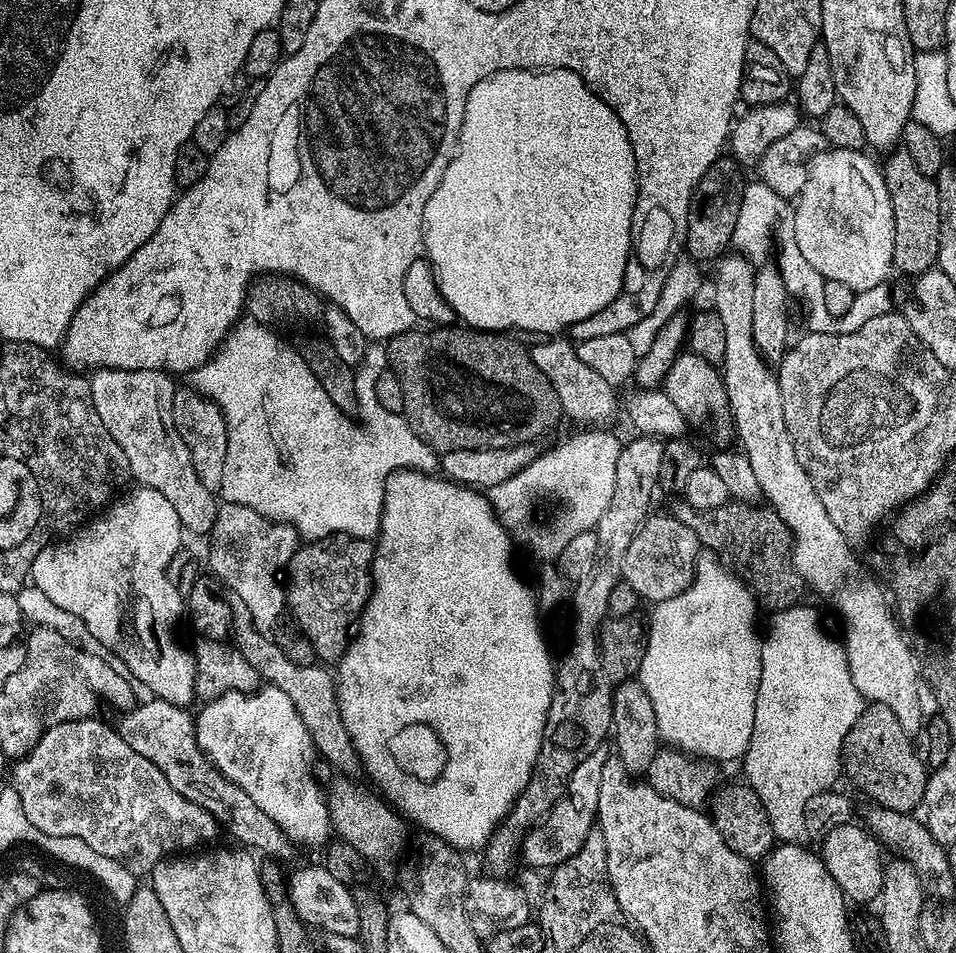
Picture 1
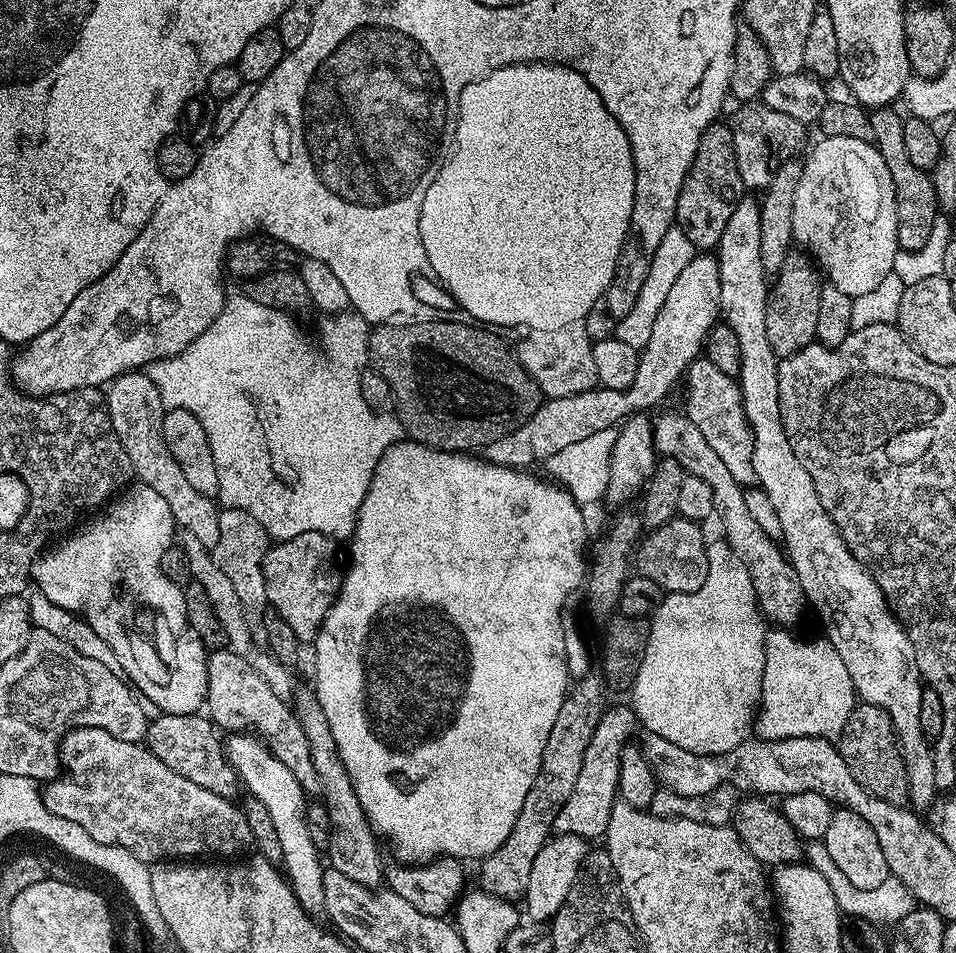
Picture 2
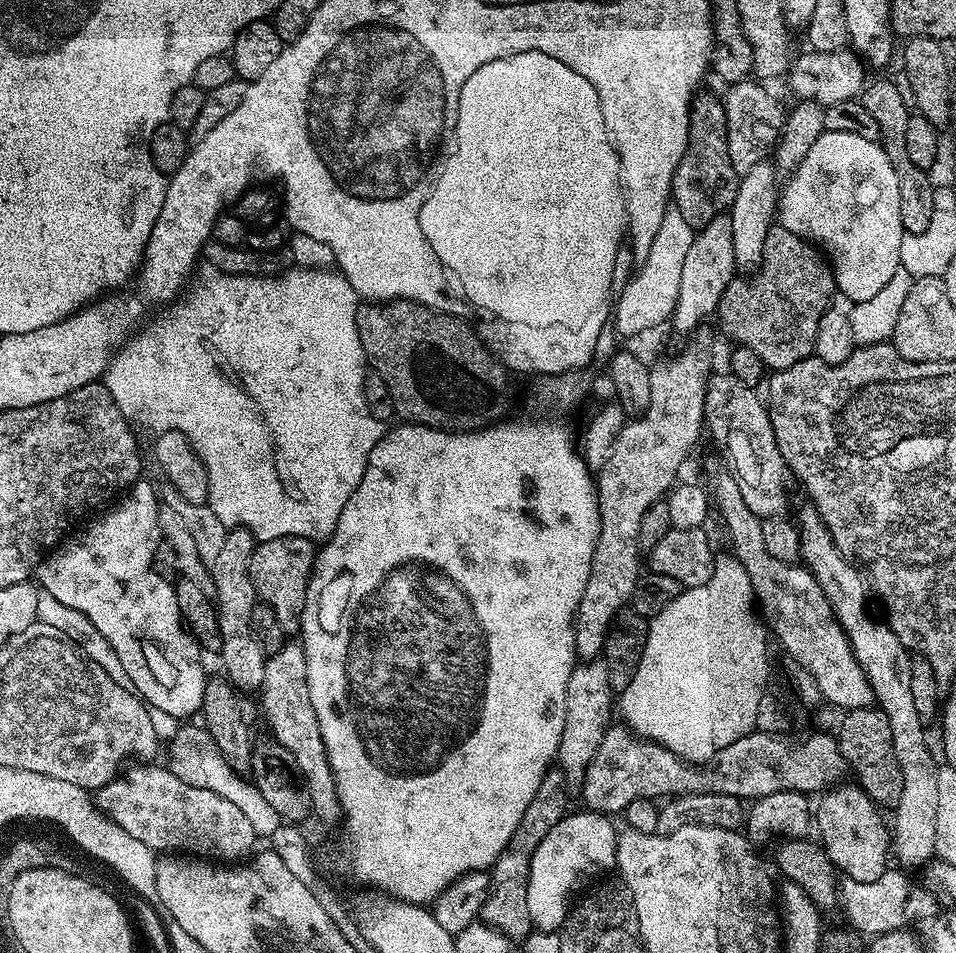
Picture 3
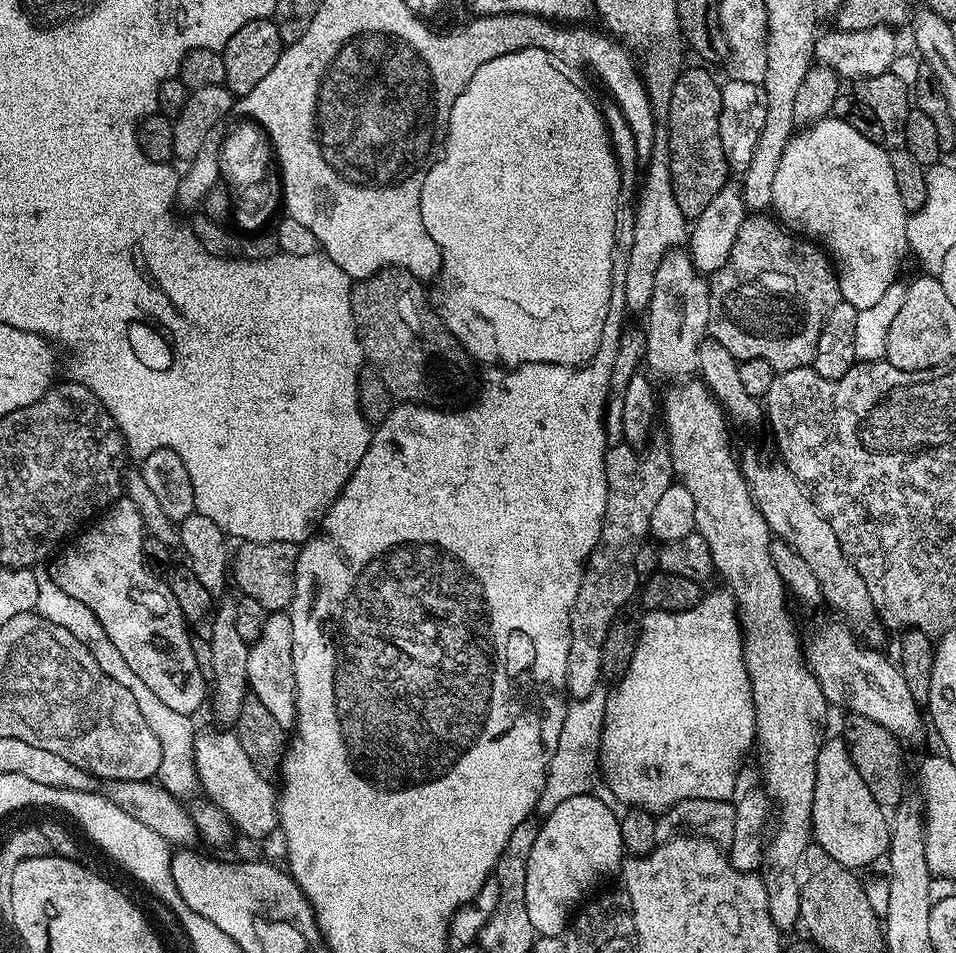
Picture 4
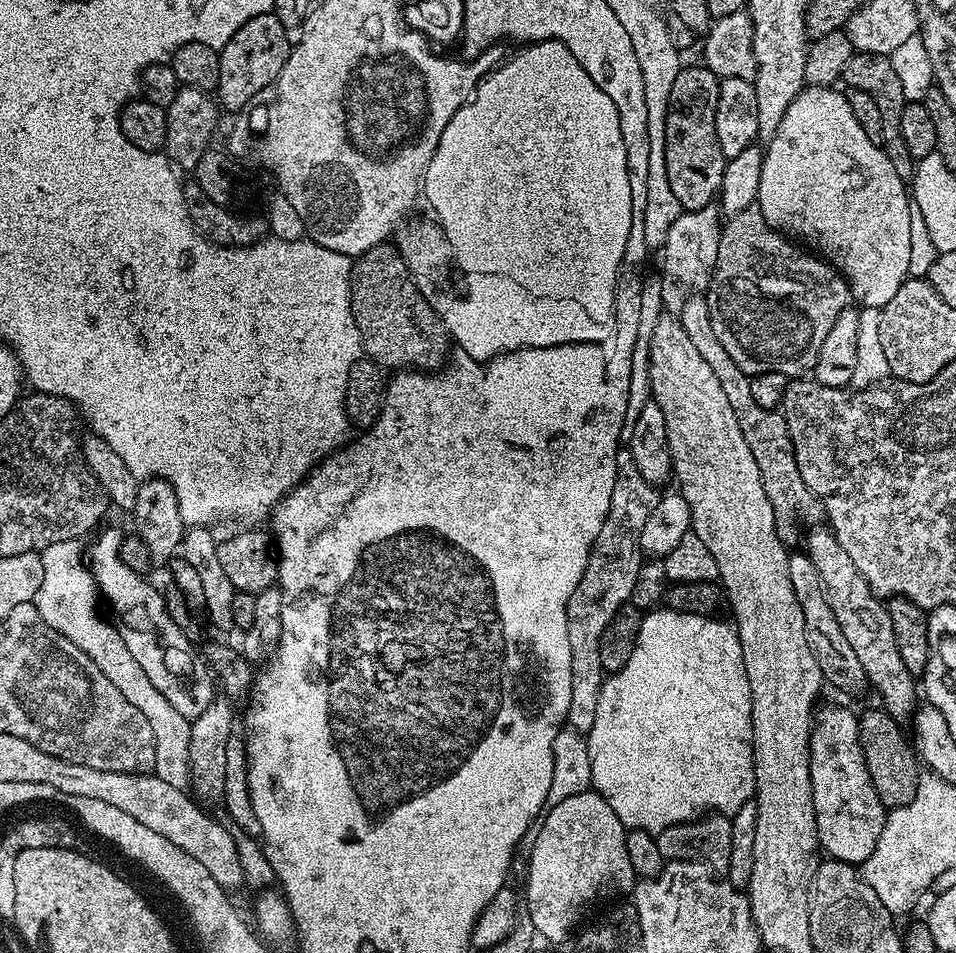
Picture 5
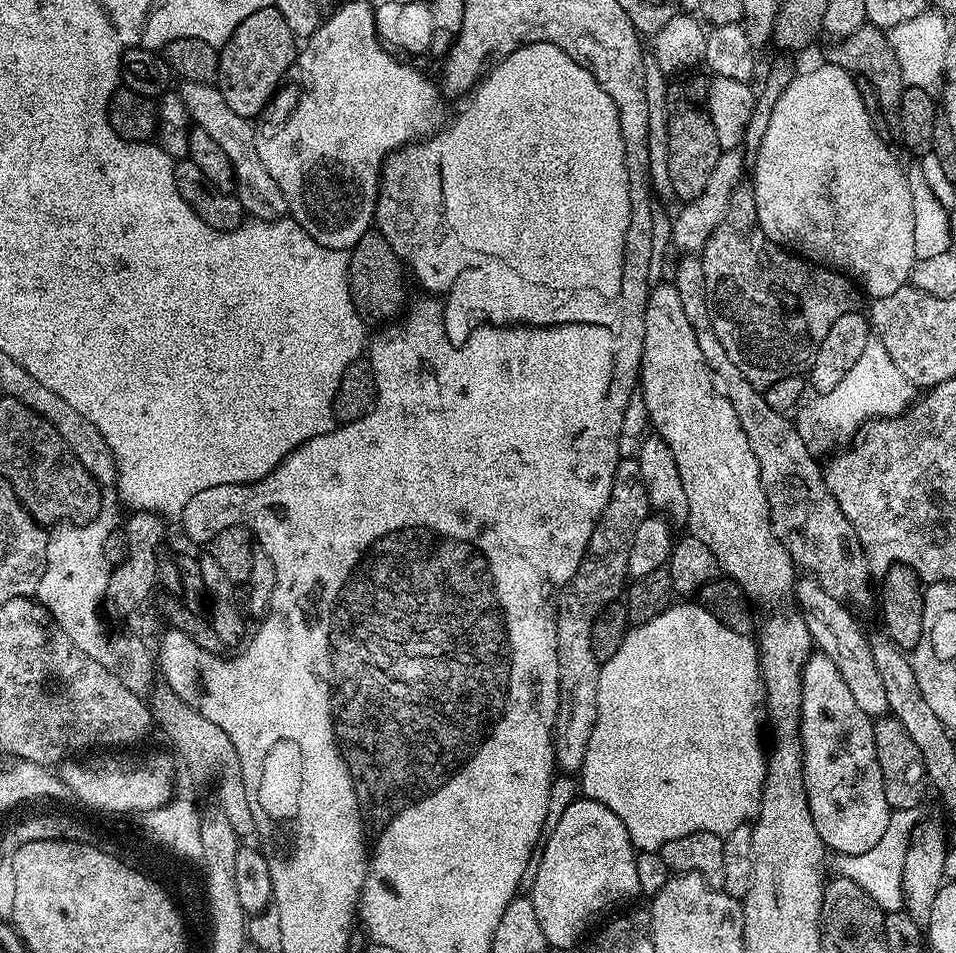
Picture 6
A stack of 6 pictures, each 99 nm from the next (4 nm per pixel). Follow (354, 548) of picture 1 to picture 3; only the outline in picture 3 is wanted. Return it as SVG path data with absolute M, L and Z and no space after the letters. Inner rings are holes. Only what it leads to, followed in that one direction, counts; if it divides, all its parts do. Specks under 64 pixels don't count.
M297 536L261 540L252 551L250 582L254 582L259 603L270 606L270 610L278 614L278 622L285 633L296 634L300 631L300 615L306 602L308 579L312 576L317 551L317 545L311 539Z

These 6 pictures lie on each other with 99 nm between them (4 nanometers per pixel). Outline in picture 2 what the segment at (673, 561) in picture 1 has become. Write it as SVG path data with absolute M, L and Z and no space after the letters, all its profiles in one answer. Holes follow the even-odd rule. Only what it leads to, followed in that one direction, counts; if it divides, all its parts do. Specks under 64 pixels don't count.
M677 518L666 522L666 526L651 529L635 549L635 571L656 582L668 594L698 590L708 573L708 544L700 528L703 527L695 520Z

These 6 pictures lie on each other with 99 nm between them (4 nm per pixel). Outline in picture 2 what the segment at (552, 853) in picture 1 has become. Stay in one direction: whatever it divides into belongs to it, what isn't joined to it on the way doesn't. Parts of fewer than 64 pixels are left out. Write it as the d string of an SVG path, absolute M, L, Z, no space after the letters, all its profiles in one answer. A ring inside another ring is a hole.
M631 706L625 708L605 707L600 720L594 726L594 734L590 734L590 746L586 746L586 754L582 758L582 770L578 774L578 782L574 782L574 790L570 794L570 798L566 798L566 806L562 806L562 810L556 819L555 831L560 834L570 836L582 836L585 840L595 841L595 836L603 837L608 831L608 823L610 822L610 814L612 813L613 804L618 800L618 770L620 769L620 755L624 748L629 747L632 735L638 729L638 721L636 718L636 709Z

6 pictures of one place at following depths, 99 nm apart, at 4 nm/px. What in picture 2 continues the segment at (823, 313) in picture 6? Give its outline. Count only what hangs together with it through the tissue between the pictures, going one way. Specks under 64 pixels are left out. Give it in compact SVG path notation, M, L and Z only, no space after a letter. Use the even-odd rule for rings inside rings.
M798 250L789 251L786 262L777 273L775 280L775 284L773 282L772 289L769 291L766 332L771 349L778 358L783 358L793 356L816 340L819 299L823 283L811 259Z

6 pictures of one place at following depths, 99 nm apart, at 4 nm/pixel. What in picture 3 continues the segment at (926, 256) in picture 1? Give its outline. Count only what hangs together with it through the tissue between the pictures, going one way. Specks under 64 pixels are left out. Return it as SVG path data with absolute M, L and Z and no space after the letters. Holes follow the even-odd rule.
M888 78L876 80L873 84L871 81L860 93L858 99L862 106L866 106L870 118L878 122L884 153L886 158L890 158L890 166L894 166L894 174L898 178L898 198L902 206L902 226L905 232L920 234L922 230L929 228L936 188L928 177L929 173L923 168L914 166L914 162L910 162L910 154L906 150L906 122L910 115L909 101L902 97L898 92L898 87Z

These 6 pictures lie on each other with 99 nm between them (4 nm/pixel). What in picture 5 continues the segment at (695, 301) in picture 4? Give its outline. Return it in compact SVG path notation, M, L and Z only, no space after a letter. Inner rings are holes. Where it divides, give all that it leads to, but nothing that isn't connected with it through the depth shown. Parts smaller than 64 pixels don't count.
M715 203L708 204L702 210L681 211L678 222L670 226L662 249L664 261L658 267L662 280L662 302L669 313L679 314L691 296L708 288L718 257L721 229L722 212Z

